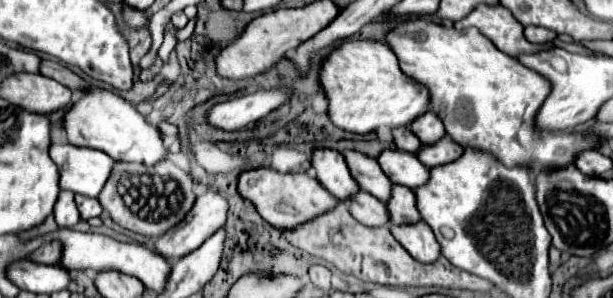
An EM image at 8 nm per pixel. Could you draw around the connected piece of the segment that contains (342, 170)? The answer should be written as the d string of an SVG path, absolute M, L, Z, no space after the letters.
M314 149L312 151L312 167L316 171L316 179L322 183L322 187L326 187L336 199L348 199L350 195L354 195L356 191L360 191L360 187L356 185L356 181L352 179L344 157L334 151L334 149Z

